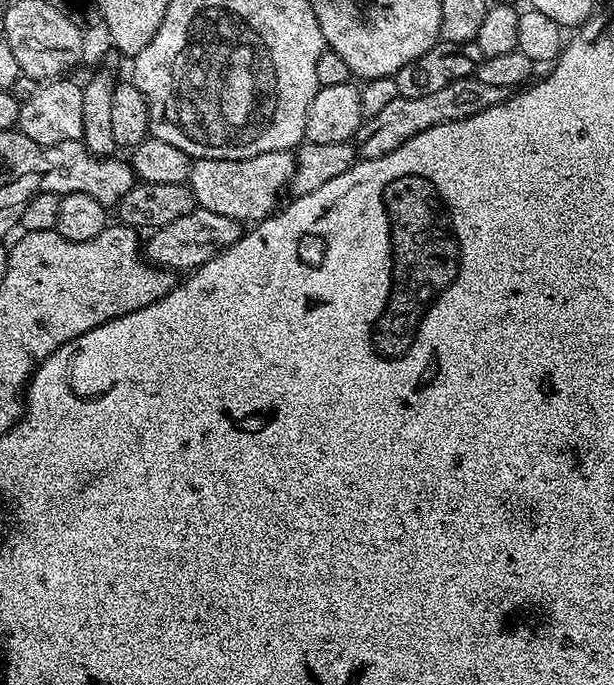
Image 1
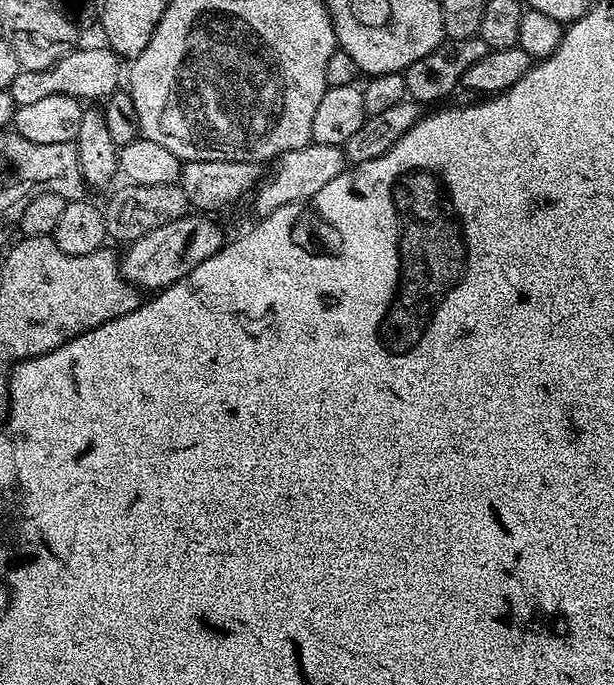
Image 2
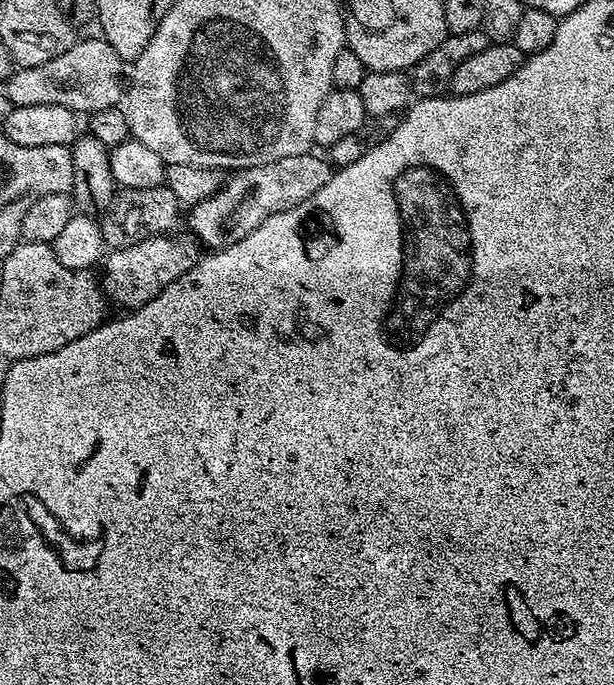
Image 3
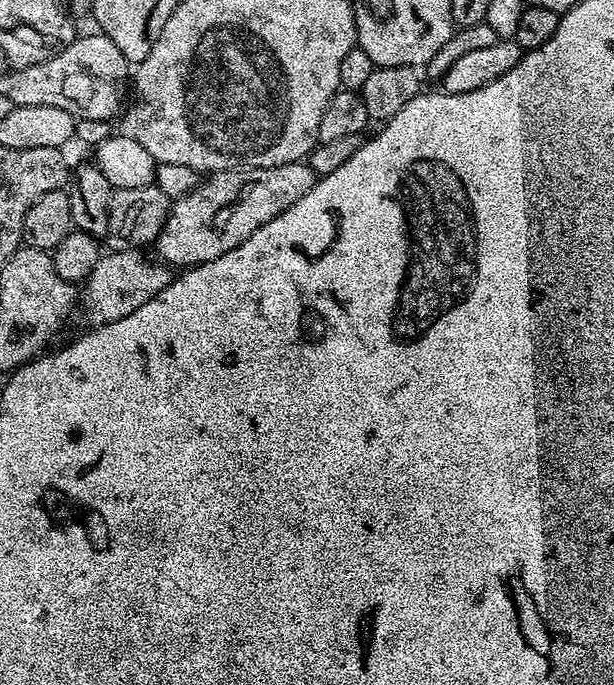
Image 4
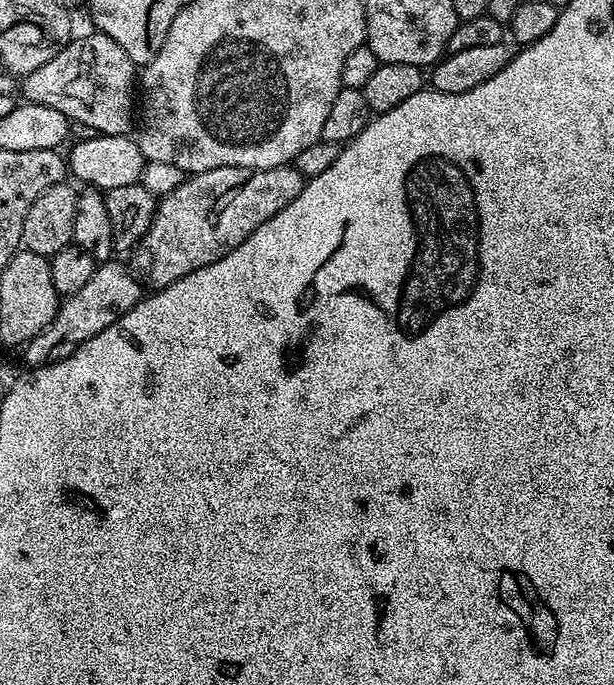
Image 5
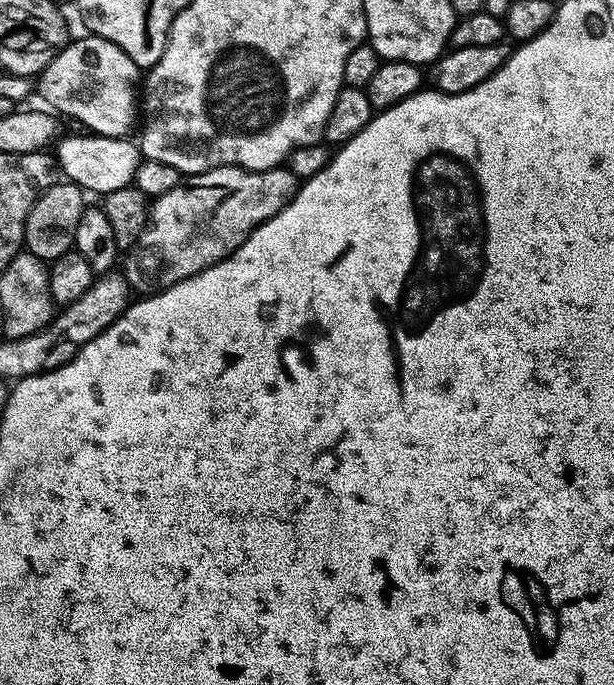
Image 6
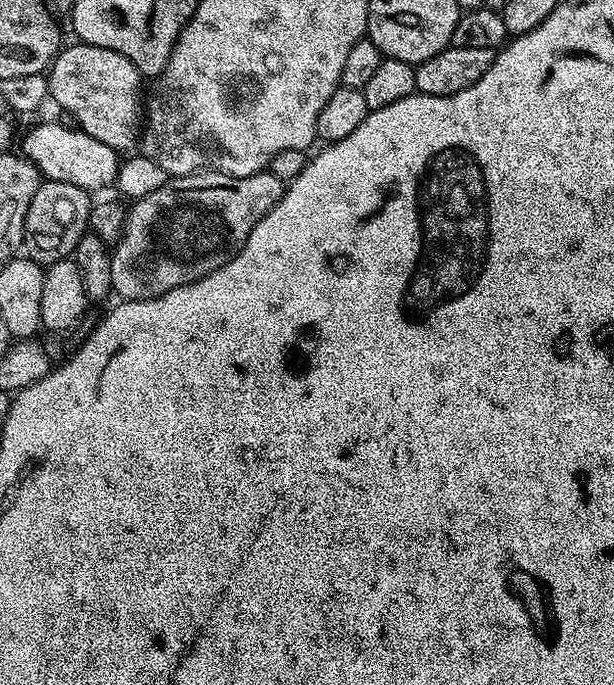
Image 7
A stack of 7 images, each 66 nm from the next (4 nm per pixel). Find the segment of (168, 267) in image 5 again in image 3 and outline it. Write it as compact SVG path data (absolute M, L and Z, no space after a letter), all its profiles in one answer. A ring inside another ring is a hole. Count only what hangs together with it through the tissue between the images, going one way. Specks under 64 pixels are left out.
M315 151L294 154L294 158L278 158L262 166L233 171L215 194L198 202L187 213L186 224L188 220L192 227L189 228L191 235L208 250L234 246L234 242L242 242L250 230L258 230L266 218L306 202L306 198L318 194L318 190L330 182L334 171L332 164L323 155L316 155Z

